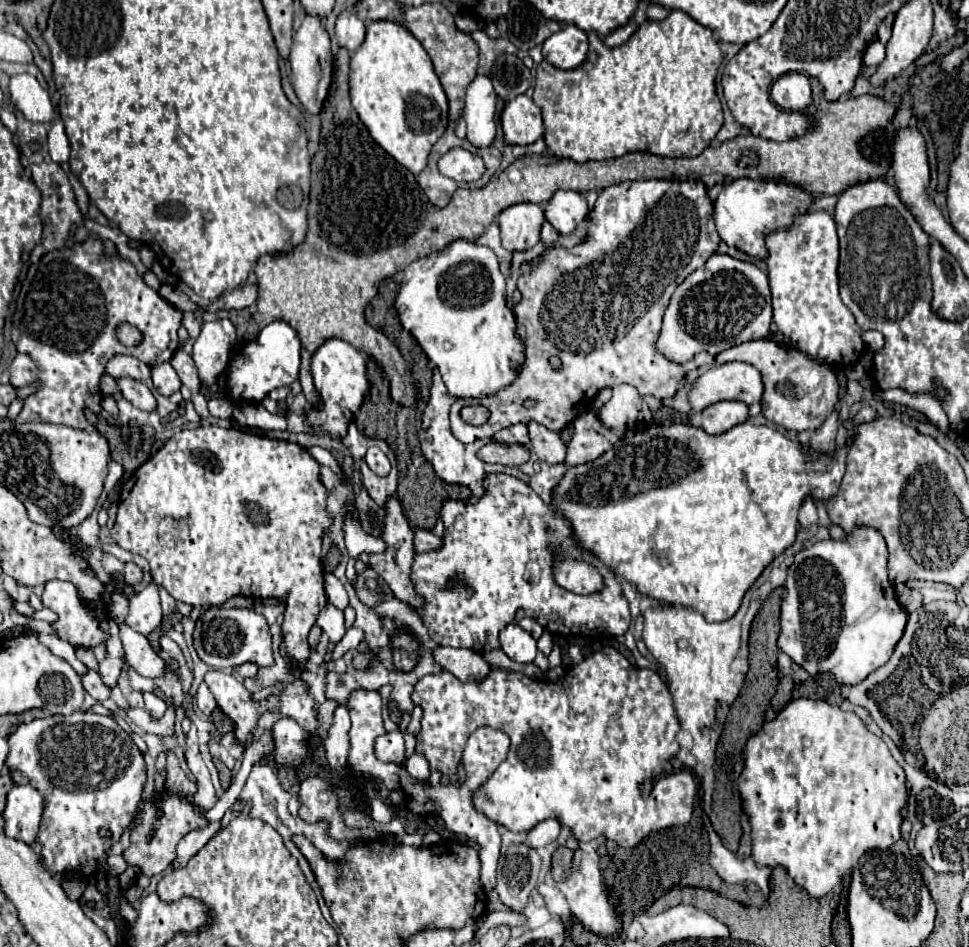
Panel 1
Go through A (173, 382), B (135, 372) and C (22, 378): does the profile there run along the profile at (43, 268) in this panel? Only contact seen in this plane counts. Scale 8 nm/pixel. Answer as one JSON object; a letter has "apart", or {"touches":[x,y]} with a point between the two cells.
{"A":{"touches":[160,363]},"B":{"touches":[126,354]},"C":{"touches":[33,361]}}

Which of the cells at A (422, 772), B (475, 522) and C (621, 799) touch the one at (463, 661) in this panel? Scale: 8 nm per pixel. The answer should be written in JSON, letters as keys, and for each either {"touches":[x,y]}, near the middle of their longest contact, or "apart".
{"A":"apart","B":{"touches":[462,647]},"C":{"touches":[467,680]}}

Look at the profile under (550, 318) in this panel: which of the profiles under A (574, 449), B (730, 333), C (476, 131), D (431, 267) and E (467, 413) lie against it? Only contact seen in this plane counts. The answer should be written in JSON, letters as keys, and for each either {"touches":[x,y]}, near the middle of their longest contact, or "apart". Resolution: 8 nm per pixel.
{"A":{"touches":[580,414]},"B":{"touches":[664,313]},"C":"apart","D":{"touches":[516,373]},"E":{"touches":[472,405]}}

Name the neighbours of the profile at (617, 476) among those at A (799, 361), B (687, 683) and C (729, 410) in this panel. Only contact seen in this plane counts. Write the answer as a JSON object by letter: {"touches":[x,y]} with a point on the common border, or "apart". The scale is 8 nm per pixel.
{"A":{"touches":[778,427]},"B":{"touches":[696,610]},"C":{"touches":[721,432]}}

